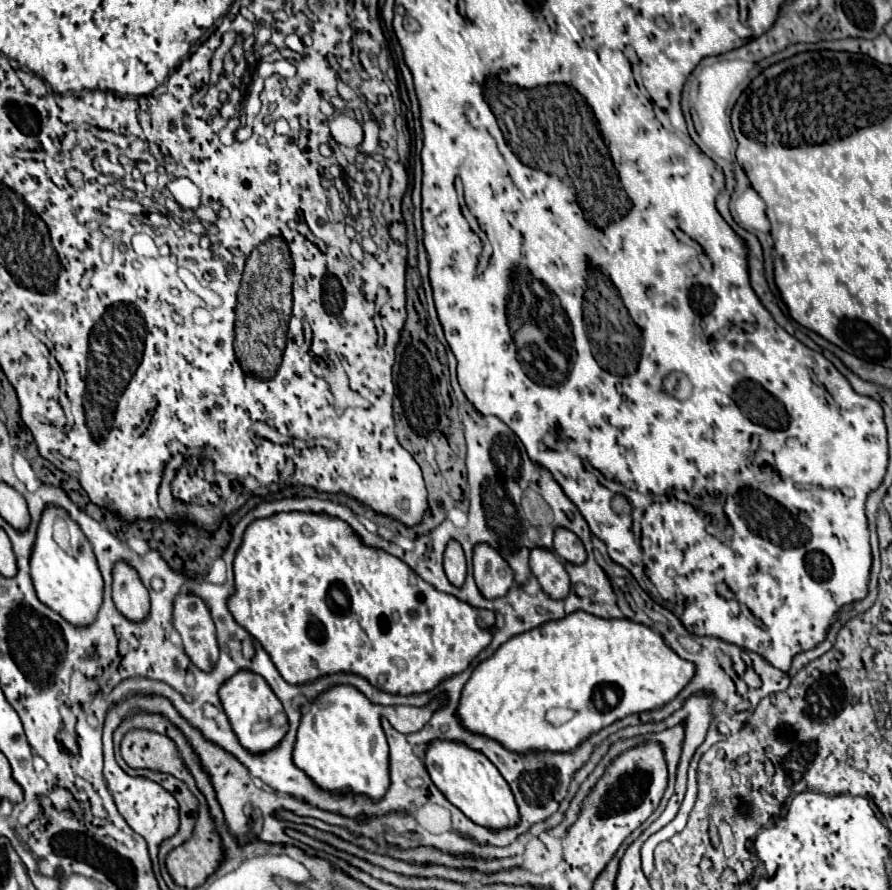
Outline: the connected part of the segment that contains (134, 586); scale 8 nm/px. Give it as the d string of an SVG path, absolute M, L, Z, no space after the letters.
M118 563L114 567L114 585L112 585L112 599L116 609L134 623L140 623L148 617L150 611L150 597L142 581L138 579L136 571L126 563Z

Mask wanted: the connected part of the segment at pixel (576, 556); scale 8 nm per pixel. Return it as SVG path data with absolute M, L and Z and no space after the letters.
M556 529L554 533L554 553L574 565L582 565L586 561L586 551L582 547L582 541L566 529Z

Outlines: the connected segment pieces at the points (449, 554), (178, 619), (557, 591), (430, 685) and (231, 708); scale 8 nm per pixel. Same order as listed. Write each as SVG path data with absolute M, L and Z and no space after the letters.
M450 541L448 549L444 553L444 571L448 581L454 587L462 587L464 579L466 579L466 559L464 559L464 551L460 547L460 543Z
M180 593L174 601L174 627L182 637L184 653L200 671L210 673L218 661L216 629L202 599Z
M548 549L530 551L530 569L538 579L542 591L550 599L566 599L570 593L570 577L562 561Z
M278 513L278 515L272 515L270 519L254 521L244 533L244 543L238 549L236 559L234 559L236 593L230 597L230 611L232 611L234 619L264 647L264 651L270 655L270 659L276 665L282 679L288 679L290 685L308 685L326 675L354 673L354 675L360 675L362 679L366 679L372 687L392 693L392 695L422 695L422 693L430 693L444 679L450 679L450 677L462 673L480 655L480 651L484 651L490 645L492 633L488 629L480 627L478 611L474 607L458 601L456 597L452 597L448 593L436 591L420 577L418 577L416 585L410 585L408 583L410 575L412 575L412 571L410 571L410 567L406 567L406 563L402 563L400 559L394 559L392 555L386 555L384 551L366 547L354 535L354 531L338 519L332 519L328 515L314 515L314 513Z
M240 671L238 675L230 677L220 687L220 701L240 745L252 755L262 755L278 747L284 735L288 733L288 719L282 709L282 703L260 675L254 675L250 671Z

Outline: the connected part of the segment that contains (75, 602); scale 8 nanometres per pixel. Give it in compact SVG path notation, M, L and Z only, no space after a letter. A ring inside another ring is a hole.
M48 507L40 519L38 537L34 543L32 559L30 559L30 575L36 589L38 599L50 607L54 613L58 613L62 619L66 619L74 627L88 627L96 621L96 615L102 607L102 593L104 593L104 581L98 571L92 547L88 539L82 535L80 527L62 511ZM58 517L64 517L64 525L70 533L70 549L64 551L54 541L54 523Z

